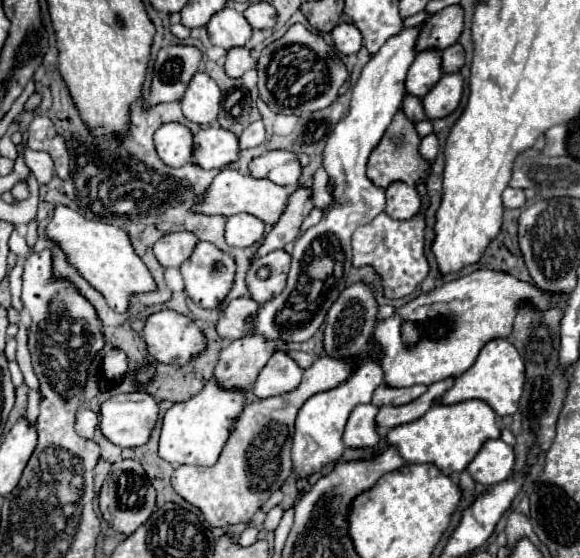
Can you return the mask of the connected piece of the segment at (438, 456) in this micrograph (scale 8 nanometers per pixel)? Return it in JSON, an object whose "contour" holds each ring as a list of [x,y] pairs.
{"contour":[[[465,400],[451,406],[435,404],[419,420],[395,426],[385,436],[387,444],[395,446],[407,464],[433,464],[445,476],[461,474],[489,438],[499,438],[499,420],[481,400]]]}

